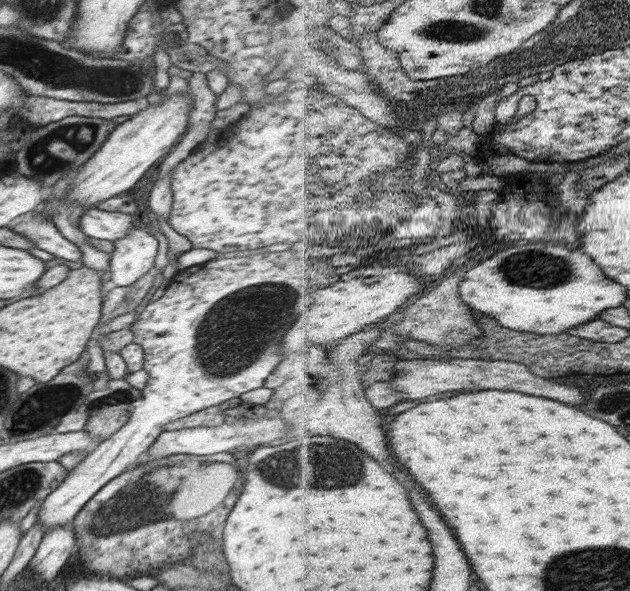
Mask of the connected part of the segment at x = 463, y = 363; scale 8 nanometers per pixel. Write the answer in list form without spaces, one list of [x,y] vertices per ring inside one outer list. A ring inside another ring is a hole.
[[[398,358],[395,368],[392,385],[397,391],[404,393],[406,405],[417,399],[425,399],[431,395],[439,395],[445,391],[483,391],[483,389],[515,389],[521,393],[535,393],[539,397],[551,397],[559,401],[567,401],[569,405],[583,405],[587,403],[587,397],[583,389],[561,385],[549,379],[543,379],[535,375],[530,367],[522,363],[505,360],[482,360],[451,358],[450,360],[440,359],[402,359]]]

